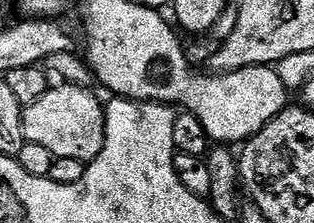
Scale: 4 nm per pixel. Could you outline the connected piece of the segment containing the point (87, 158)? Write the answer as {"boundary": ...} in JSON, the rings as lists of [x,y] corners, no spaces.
{"boundary":[[[59,83],[48,88],[37,103],[23,109],[23,139],[26,143],[38,143],[54,157],[77,159],[90,163],[101,155],[105,143],[105,105],[94,97],[90,88]]]}

